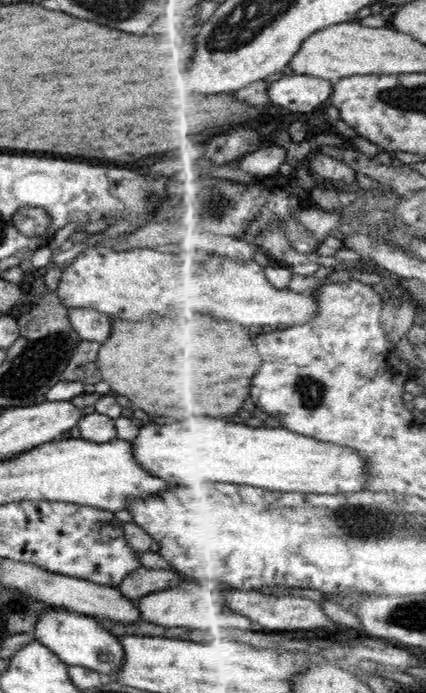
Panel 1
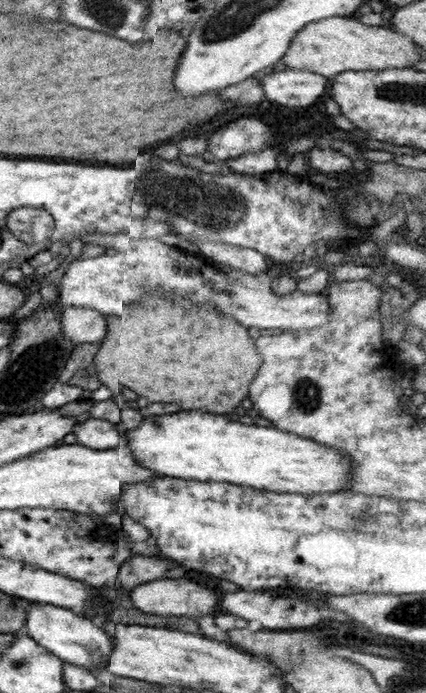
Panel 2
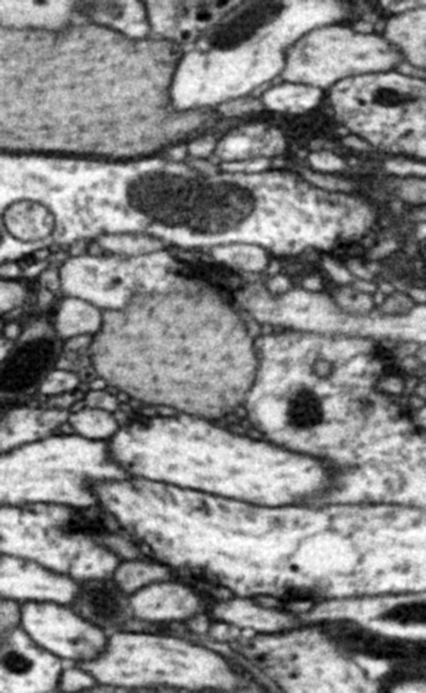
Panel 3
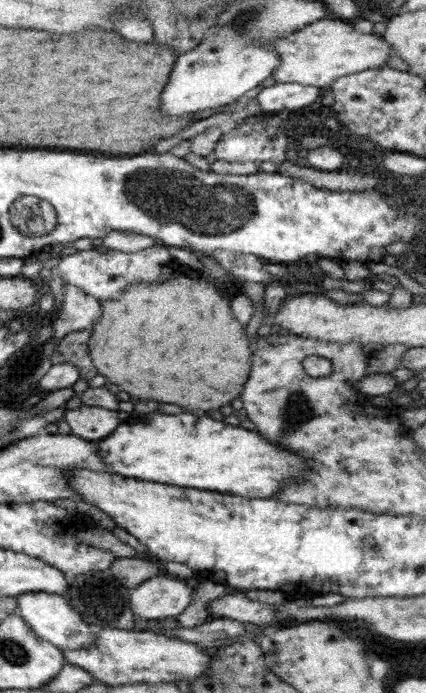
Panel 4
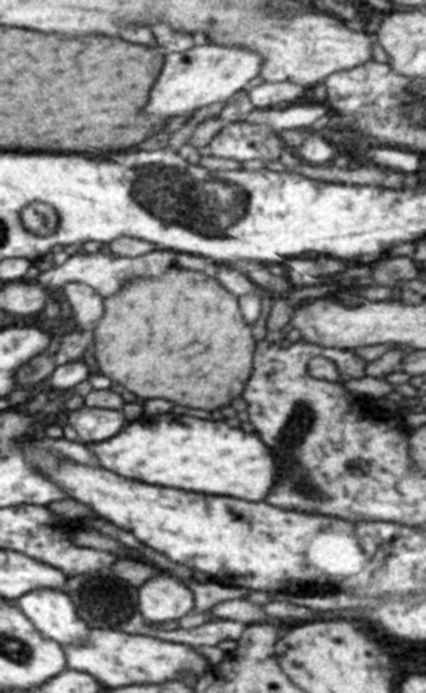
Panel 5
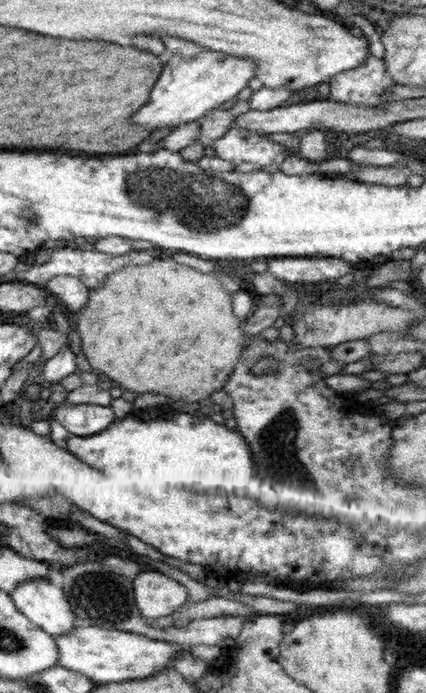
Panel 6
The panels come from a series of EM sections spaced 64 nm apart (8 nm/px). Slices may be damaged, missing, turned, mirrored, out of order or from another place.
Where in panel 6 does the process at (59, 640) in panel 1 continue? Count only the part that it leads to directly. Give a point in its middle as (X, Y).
(42, 602)

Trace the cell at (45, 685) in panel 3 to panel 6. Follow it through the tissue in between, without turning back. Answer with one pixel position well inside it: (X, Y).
(1, 640)

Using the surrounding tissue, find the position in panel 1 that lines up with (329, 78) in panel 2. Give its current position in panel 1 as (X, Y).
(329, 83)

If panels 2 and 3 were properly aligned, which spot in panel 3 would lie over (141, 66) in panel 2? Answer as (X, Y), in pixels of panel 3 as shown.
(144, 57)

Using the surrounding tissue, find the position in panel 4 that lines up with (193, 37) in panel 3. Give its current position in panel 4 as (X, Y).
(193, 39)

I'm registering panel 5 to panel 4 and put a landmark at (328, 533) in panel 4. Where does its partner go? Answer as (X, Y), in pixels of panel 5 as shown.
(335, 536)

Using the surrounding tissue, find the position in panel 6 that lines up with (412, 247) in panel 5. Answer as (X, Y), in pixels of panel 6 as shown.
(415, 249)

